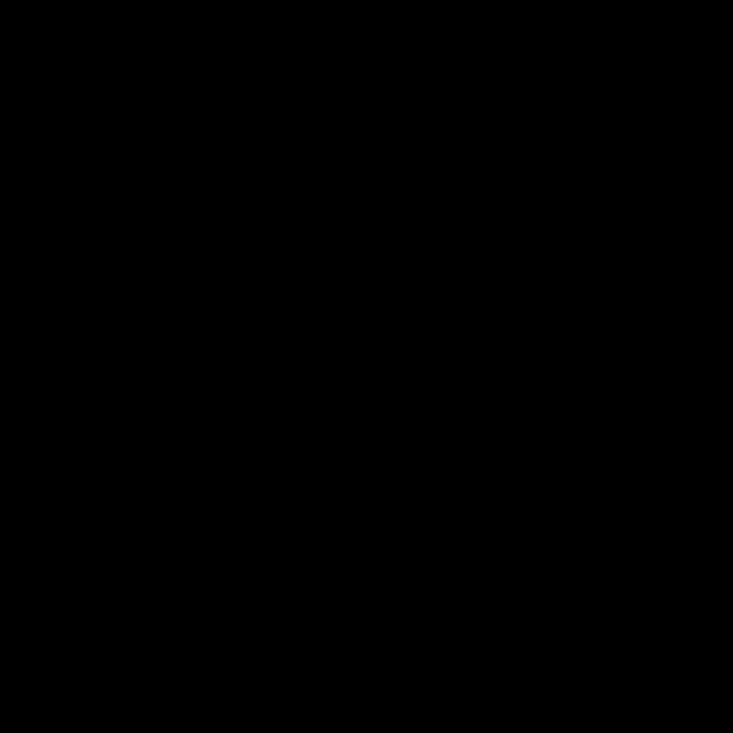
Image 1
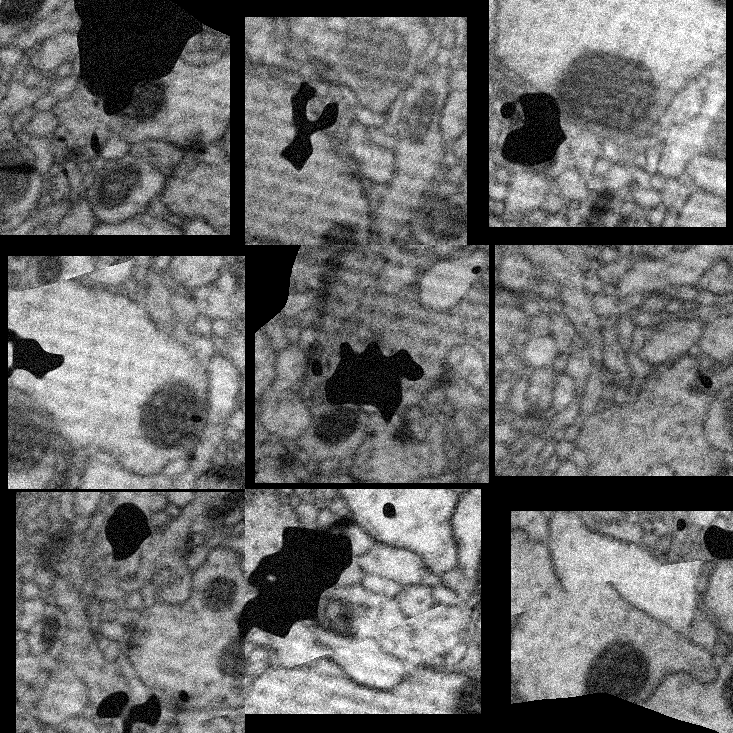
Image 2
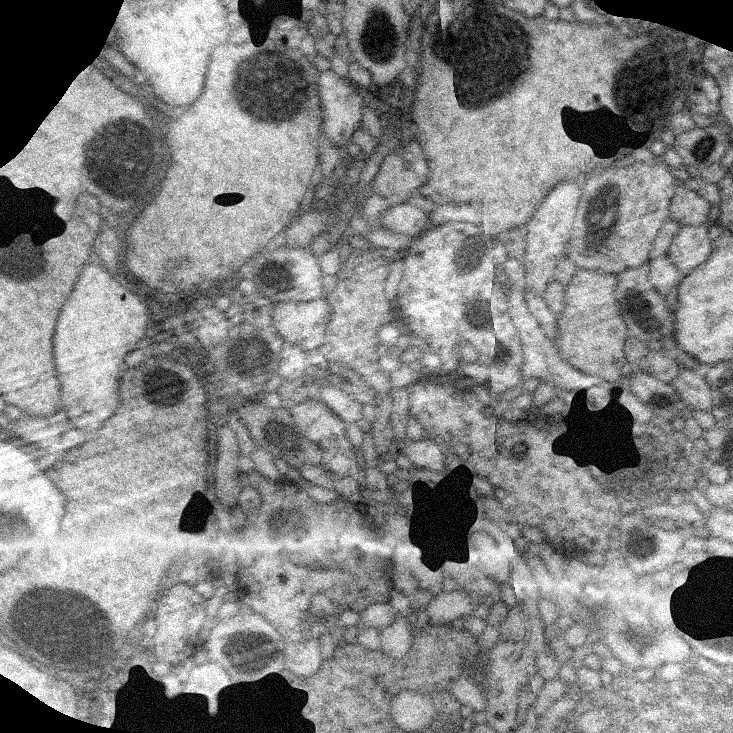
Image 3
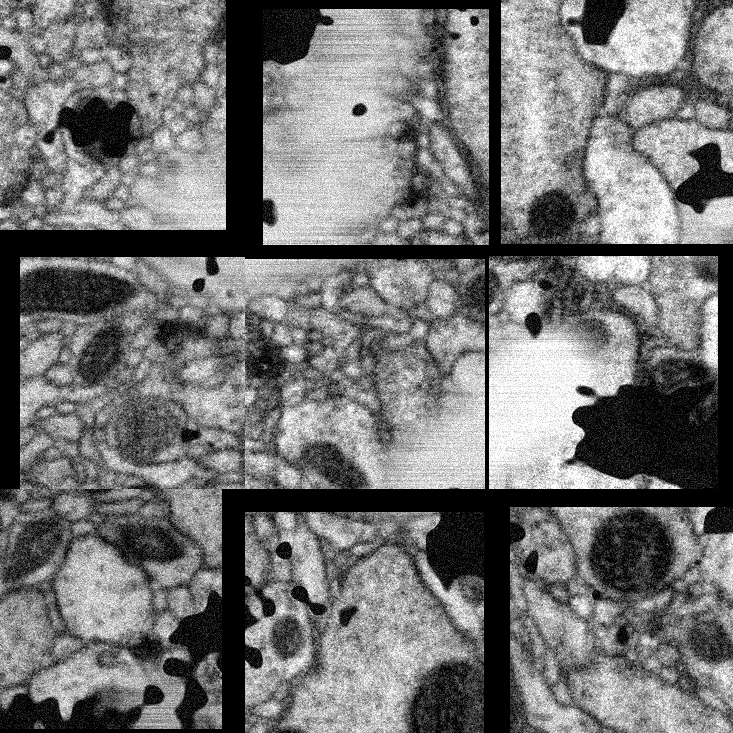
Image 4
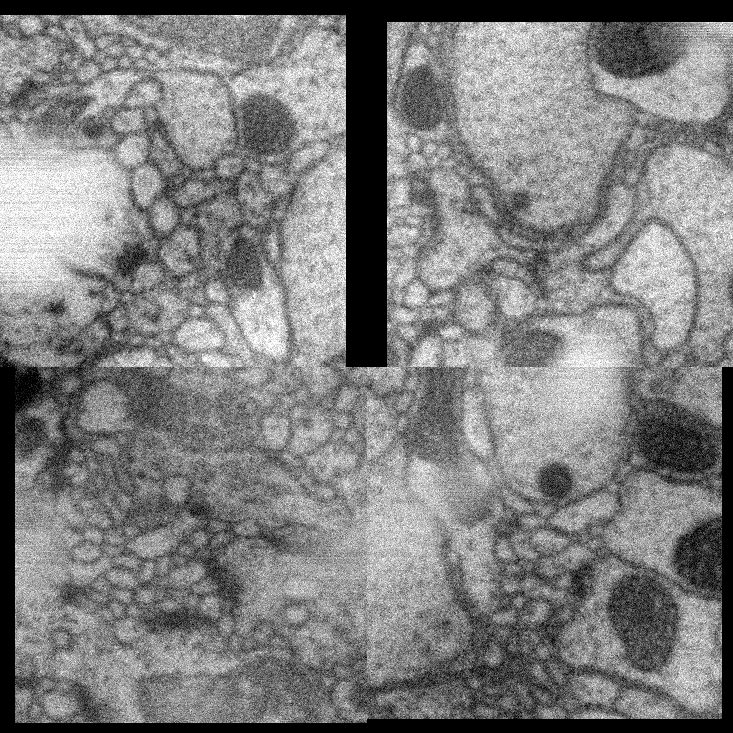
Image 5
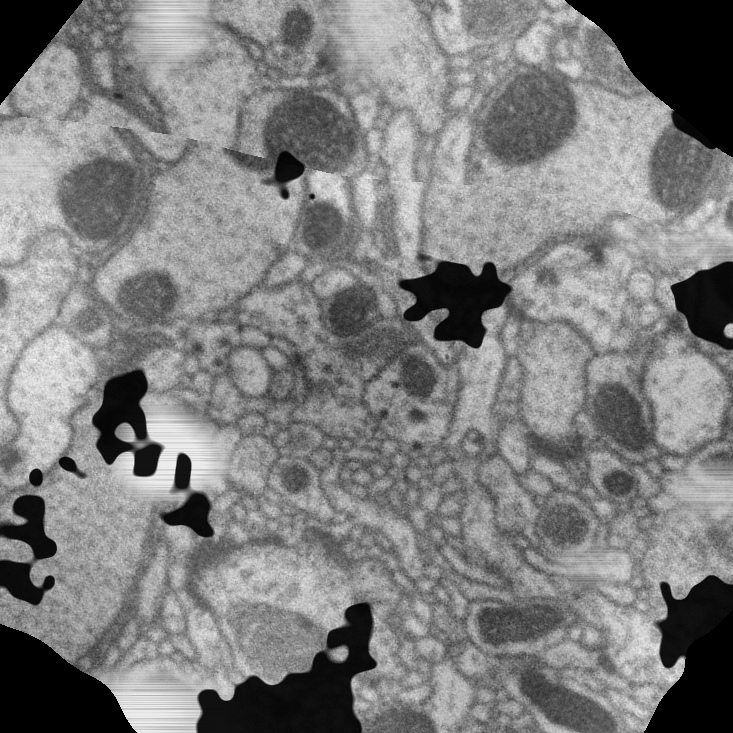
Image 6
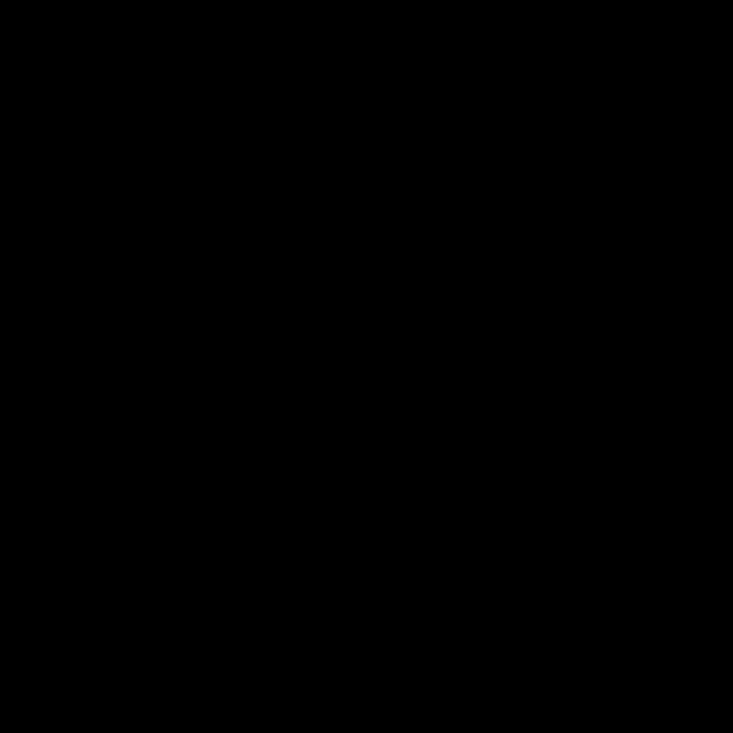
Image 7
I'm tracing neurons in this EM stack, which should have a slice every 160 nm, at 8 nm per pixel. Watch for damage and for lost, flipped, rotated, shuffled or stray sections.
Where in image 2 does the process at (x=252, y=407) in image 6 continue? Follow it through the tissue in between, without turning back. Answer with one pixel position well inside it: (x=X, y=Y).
(x=65, y=696)

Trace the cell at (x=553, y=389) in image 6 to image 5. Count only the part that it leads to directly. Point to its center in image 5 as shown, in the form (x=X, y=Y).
(x=195, y=111)

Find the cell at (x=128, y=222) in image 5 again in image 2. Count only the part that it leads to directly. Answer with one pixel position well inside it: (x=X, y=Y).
(x=396, y=498)

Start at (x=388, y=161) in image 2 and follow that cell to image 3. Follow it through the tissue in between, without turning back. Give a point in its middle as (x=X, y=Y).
(x=230, y=460)

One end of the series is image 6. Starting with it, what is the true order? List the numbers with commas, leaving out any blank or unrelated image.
6, 4, 3, 2, 5

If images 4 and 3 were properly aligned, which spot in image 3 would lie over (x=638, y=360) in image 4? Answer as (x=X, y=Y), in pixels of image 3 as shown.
(x=144, y=214)

